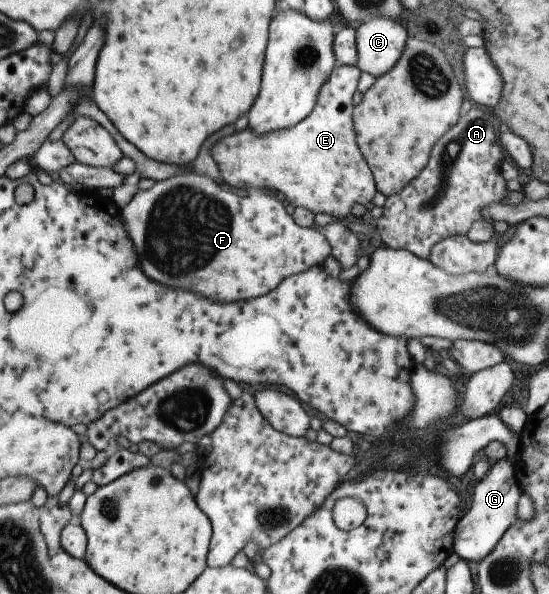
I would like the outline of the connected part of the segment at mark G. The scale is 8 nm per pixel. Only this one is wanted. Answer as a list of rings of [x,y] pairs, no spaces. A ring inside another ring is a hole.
[[[504,455],[504,458],[492,463],[486,475],[476,483],[470,508],[460,516],[453,529],[452,552],[460,560],[472,563],[484,559],[494,549],[504,531],[516,521],[516,503],[521,494],[514,475],[513,461],[506,459]]]

